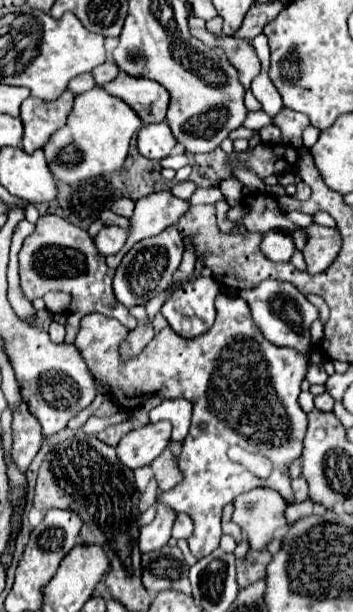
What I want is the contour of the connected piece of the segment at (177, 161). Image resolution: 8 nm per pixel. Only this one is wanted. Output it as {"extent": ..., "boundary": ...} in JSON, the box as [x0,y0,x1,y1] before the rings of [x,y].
{"extent":[160,144,189,171],"boundary":[[[179,144],[175,146],[174,152],[160,160],[160,165],[163,168],[174,169],[175,171],[188,164],[189,160],[185,154],[185,151],[183,151],[183,147],[179,147]]]}

